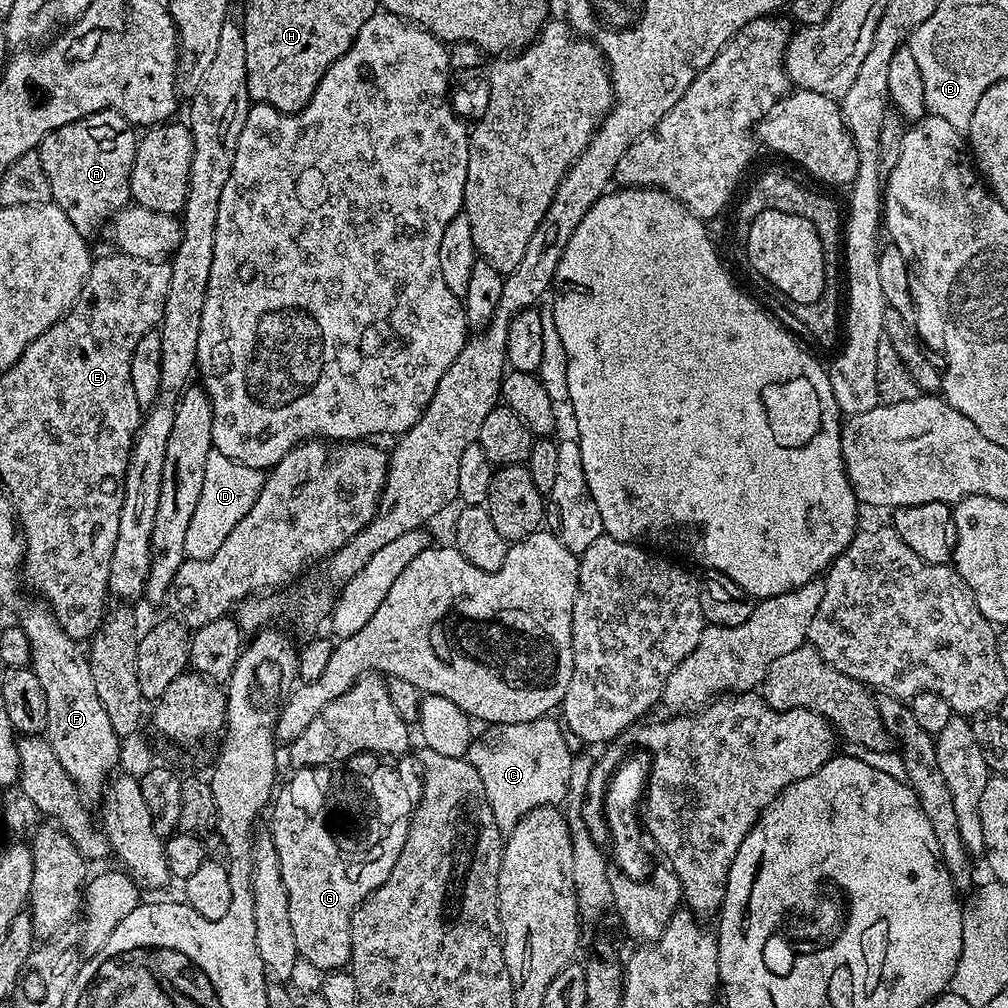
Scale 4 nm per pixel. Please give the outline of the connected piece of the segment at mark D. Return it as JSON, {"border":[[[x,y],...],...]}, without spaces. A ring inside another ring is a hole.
{"border":[[[213,451],[206,458],[206,478],[202,481],[202,498],[198,498],[198,507],[194,509],[194,518],[190,518],[190,530],[186,530],[185,557],[189,560],[209,560],[226,542],[226,534],[246,518],[250,506],[258,498],[264,485],[265,473],[259,468],[247,468],[222,453]]]}

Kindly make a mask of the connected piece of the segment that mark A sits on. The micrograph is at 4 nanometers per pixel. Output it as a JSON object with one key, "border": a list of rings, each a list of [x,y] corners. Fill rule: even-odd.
{"border":[[[95,112],[54,130],[40,144],[40,161],[50,182],[52,203],[68,215],[85,238],[92,238],[117,212],[129,207],[130,174],[137,143],[137,129],[122,114]]]}

